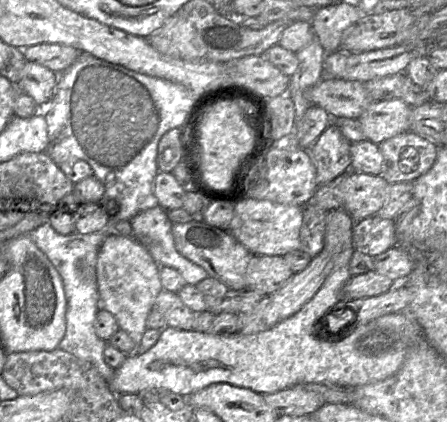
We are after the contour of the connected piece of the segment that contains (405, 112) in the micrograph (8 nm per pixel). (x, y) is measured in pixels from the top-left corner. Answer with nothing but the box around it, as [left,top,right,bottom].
[358,99,411,145]

